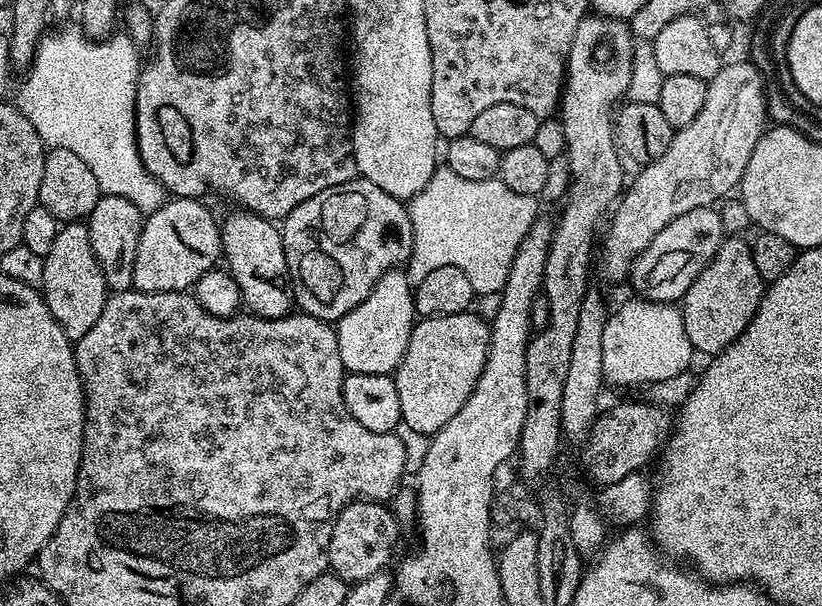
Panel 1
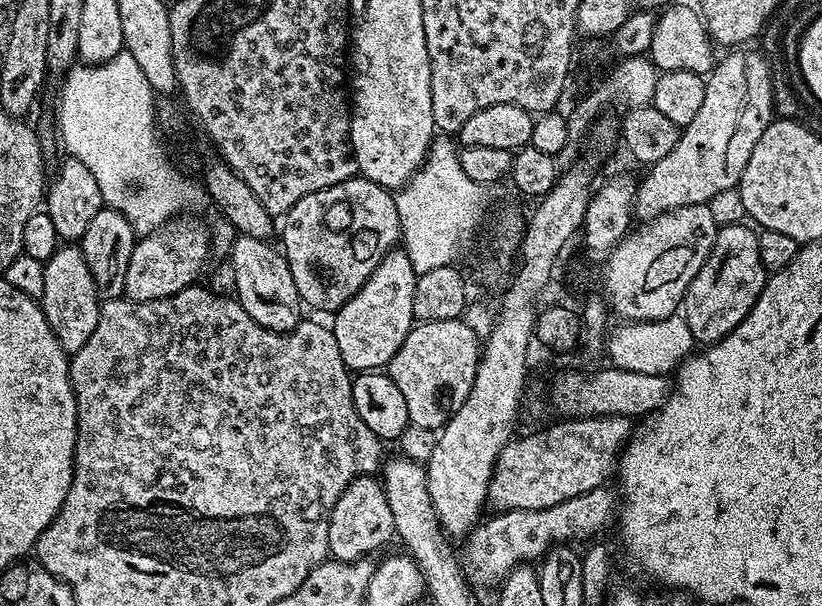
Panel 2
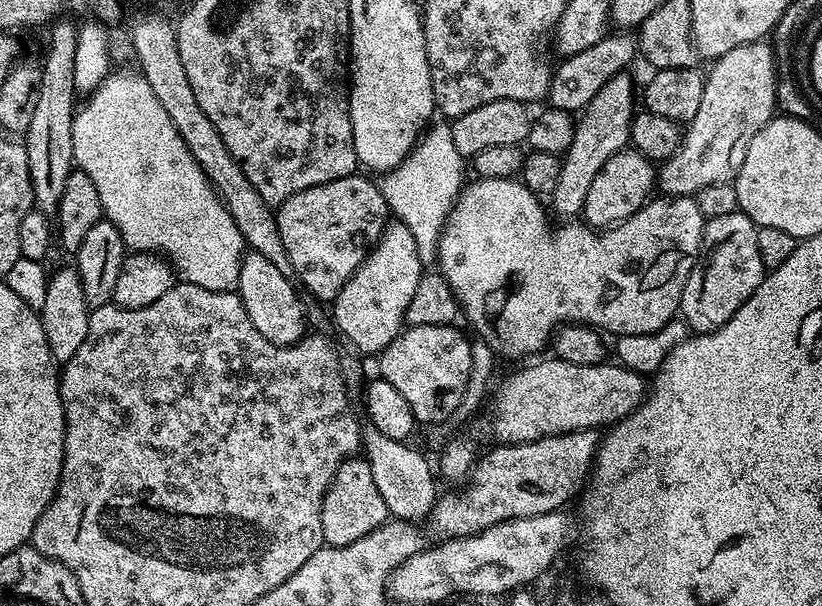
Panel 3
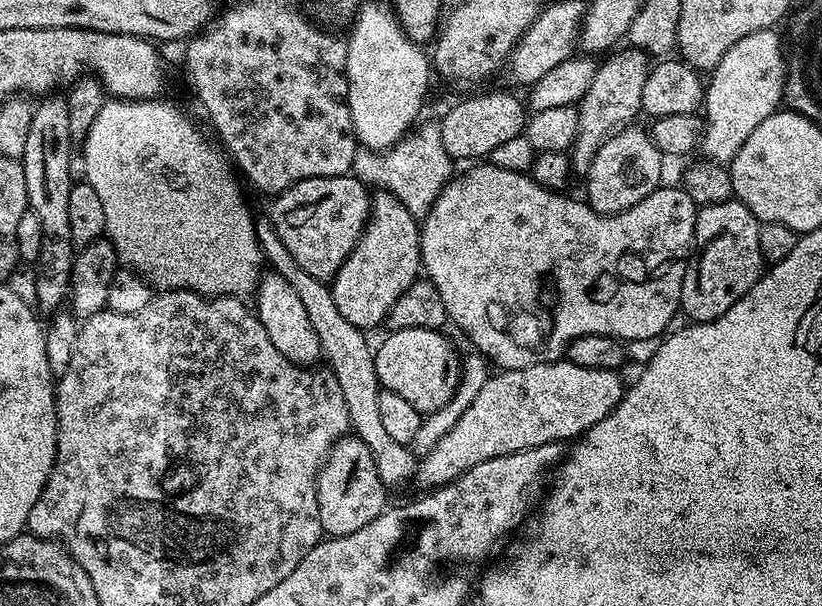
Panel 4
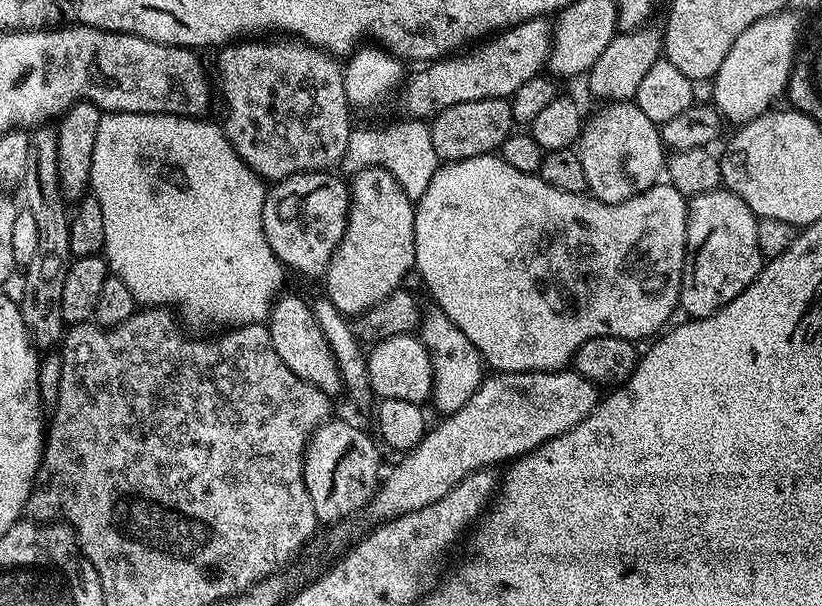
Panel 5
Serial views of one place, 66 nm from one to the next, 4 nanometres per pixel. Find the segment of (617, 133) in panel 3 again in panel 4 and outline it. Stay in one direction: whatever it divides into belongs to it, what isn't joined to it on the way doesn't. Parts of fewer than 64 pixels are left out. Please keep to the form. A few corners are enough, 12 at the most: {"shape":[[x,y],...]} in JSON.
{"shape":[[648,53],[599,61],[578,105],[572,166],[587,173],[602,142],[641,115]]}

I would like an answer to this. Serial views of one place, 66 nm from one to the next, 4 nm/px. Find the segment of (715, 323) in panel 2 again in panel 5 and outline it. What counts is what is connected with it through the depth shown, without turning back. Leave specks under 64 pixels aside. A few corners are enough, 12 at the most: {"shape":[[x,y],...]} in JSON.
{"shape":[[723,186],[688,200],[685,317],[738,298],[766,263]]}

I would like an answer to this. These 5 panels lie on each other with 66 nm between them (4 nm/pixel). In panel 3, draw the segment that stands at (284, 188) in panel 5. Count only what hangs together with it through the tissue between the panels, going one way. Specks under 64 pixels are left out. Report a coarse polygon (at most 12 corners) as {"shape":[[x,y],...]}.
{"shape":[[353,174],[276,209],[292,276],[335,301],[390,213]]}

